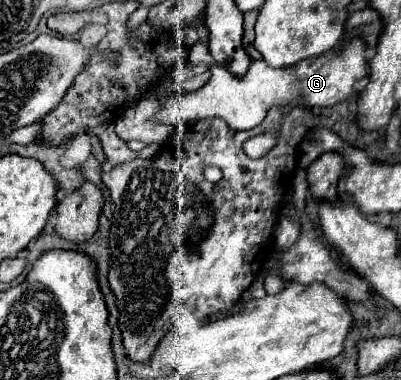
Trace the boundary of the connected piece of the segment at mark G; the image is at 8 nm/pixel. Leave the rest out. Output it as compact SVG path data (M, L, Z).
M209 39L197 41L193 47L190 47L190 55L188 57L192 64L205 64L210 63L211 77L210 81L198 89L198 91L192 91L192 93L186 93L186 95L172 95L166 99L166 103L160 107L160 111L156 113L156 121L158 123L164 123L164 125L192 125L200 119L206 119L206 117L220 117L224 119L232 129L240 129L240 131L246 131L246 129L252 129L256 127L258 123L264 121L266 113L270 107L274 105L304 105L304 107L330 107L330 105L336 105L340 101L344 101L350 93L352 93L352 85L362 79L366 75L366 45L362 39L352 39L344 49L334 49L334 51L328 51L320 57L314 57L314 59L306 59L306 61L300 61L300 63L294 63L290 69L276 69L276 67L270 67L266 65L264 59L258 59L258 61L252 61L250 67L248 67L248 73L244 75L244 79L238 79L234 77L232 73L228 73L222 65L219 65L209 51Z

